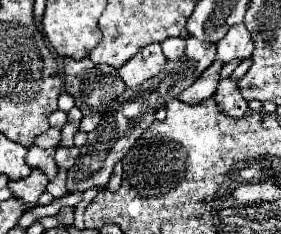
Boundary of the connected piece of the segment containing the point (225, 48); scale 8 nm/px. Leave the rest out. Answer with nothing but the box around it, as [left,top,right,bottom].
[216,24,254,64]

